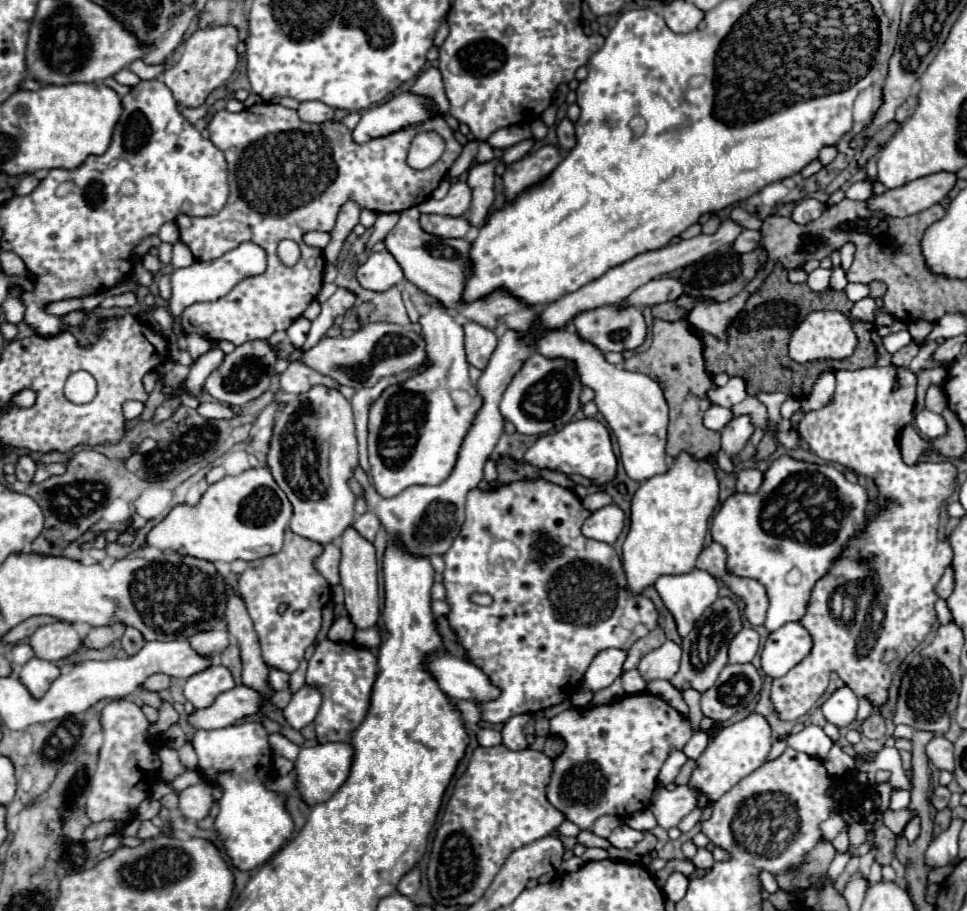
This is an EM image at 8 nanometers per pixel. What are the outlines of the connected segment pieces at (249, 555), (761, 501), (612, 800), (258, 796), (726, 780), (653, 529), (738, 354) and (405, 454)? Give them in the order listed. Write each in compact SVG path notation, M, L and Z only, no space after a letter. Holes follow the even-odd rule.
M248 469L242 475L212 483L196 505L174 505L172 511L148 531L144 547L160 551L174 549L206 561L254 561L282 549L290 513L290 501L286 501L286 495L270 477L270 469Z
M782 455L770 463L770 467L764 471L762 485L756 493L734 493L722 503L720 511L712 519L712 539L726 549L728 569L734 575L752 577L766 587L770 607L764 627L768 631L776 631L784 623L798 621L802 613L806 613L806 601L810 597L814 581L818 581L818 577L822 577L826 569L830 569L830 565L834 565L834 557L838 557L842 545L864 527L866 503L866 489L858 483L846 481L844 473L840 473L838 469L832 469L828 465L796 461L788 455ZM832 533L836 535L836 541L824 541L824 537L832 537ZM794 567L800 575L790 577L790 571Z
M634 693L588 711L562 711L550 719L550 733L560 735L566 741L566 747L562 755L554 759L550 783L546 785L546 797L568 821L590 831L594 821L602 815L616 815L624 819L632 815L634 809L646 809L650 805L660 767L670 755L670 749L682 749L686 745L692 737L692 727L686 717L660 697L652 693Z
M242 721L224 729L196 731L192 747L198 755L200 775L222 789L218 801L220 813L214 819L214 829L232 865L240 871L250 871L266 863L294 831L294 821L286 809L286 795L274 793L266 787L266 781L272 777L268 731L262 723Z
M748 715L746 719L722 729L718 737L706 747L706 751L696 759L696 767L690 775L688 787L690 789L700 789L698 791L698 807L706 807L708 803L720 799L726 791L730 791L742 777L750 775L756 771L768 757L772 747L772 737L770 737L770 725L762 715Z
M682 453L678 461L674 461L668 473L656 475L640 485L640 489L632 497L630 531L622 545L622 567L632 595L640 595L646 587L654 585L656 579L662 575L682 575L694 571L694 563L702 551L704 537L708 533L708 521L716 505L718 505L718 479L714 467L708 461L690 461L686 453Z
M776 263L772 273L764 279L762 287L752 293L744 305L744 309L738 313L738 317L728 325L728 337L722 341L710 333L704 333L700 329L694 329L694 333L702 339L704 345L704 363L706 371L710 375L714 373L726 373L728 377L742 377L746 381L748 395L756 395L758 391L776 393L784 391L798 399L806 397L818 377L820 371L826 369L860 369L876 363L874 347L870 343L872 325L856 321L854 331L858 335L858 347L854 349L854 355L850 359L842 361L808 361L808 363L796 363L788 357L788 341L794 325L802 321L812 311L842 311L848 313L850 305L854 305L844 291L826 289L822 293L814 293L806 283L794 285L786 277L786 269L782 263Z
M430 307L428 315L420 317L422 339L426 343L426 361L422 363L426 369L418 375L412 375L404 383L390 385L382 391L382 395L374 401L370 409L368 421L368 459L370 459L370 475L374 479L374 487L382 497L396 497L410 485L438 485L448 479L452 473L458 451L466 433L470 431L476 413L482 407L482 397L472 385L468 377L468 361L462 349L462 327L440 307Z

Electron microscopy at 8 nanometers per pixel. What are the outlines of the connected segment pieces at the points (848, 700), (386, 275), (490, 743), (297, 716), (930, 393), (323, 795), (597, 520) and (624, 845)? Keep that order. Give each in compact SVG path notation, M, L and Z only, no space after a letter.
M842 687L824 703L824 717L828 723L834 723L836 727L846 727L856 719L858 711L858 697L852 689Z
M372 253L364 265L358 267L356 279L364 289L370 291L386 291L394 285L398 285L402 277L402 269L398 269L398 263L390 253Z
M484 727L476 733L476 739L480 743L480 747L494 747L494 745L500 745L502 743L502 735L498 729L492 729L492 727Z
M304 685L304 687L300 687L294 693L292 701L284 709L286 723L292 729L306 727L308 723L314 721L318 709L320 709L320 703L322 703L322 693L320 693L320 689L316 685Z
M931 385L925 395L925 408L941 414L947 407L947 399L944 391L936 385Z
M316 743L312 747L302 747L296 761L296 773L298 773L298 791L304 795L304 801L308 805L316 805L330 799L346 781L352 767L352 757L354 749L350 743Z
M608 505L598 511L594 511L582 527L582 533L590 539L604 541L604 543L614 543L618 535L624 529L624 513L618 505Z
M620 825L620 827L616 827L612 831L608 841L616 849L632 849L638 841L642 841L642 837L644 837L642 831L636 831L636 829L628 827L628 825Z

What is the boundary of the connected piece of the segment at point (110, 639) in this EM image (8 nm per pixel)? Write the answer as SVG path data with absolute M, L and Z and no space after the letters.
M108 625L108 627L92 627L90 633L84 637L84 645L90 649L104 649L108 645L112 645L116 639L120 639L124 635L124 625Z

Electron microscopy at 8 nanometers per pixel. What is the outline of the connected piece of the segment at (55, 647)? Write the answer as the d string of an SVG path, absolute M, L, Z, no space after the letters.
M56 621L50 625L42 625L34 631L34 635L28 639L36 657L46 661L58 661L78 651L82 637L76 633L76 629L66 621Z

